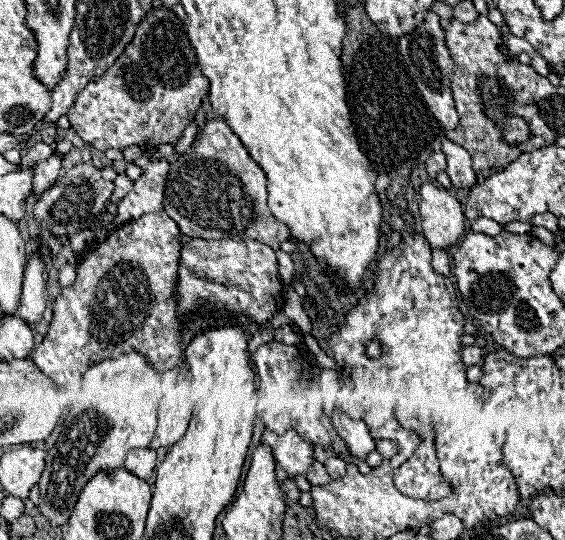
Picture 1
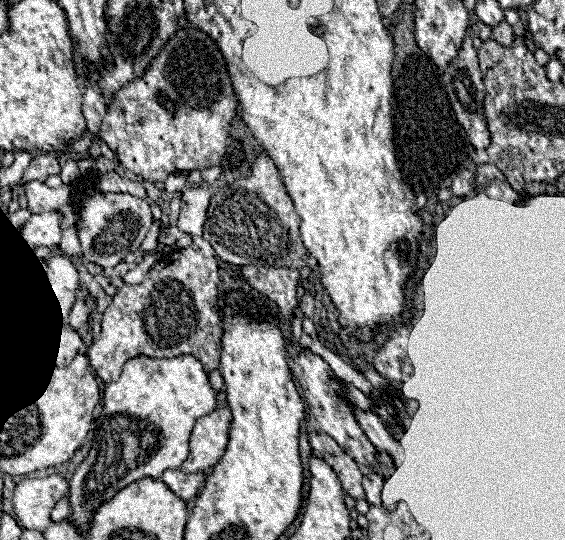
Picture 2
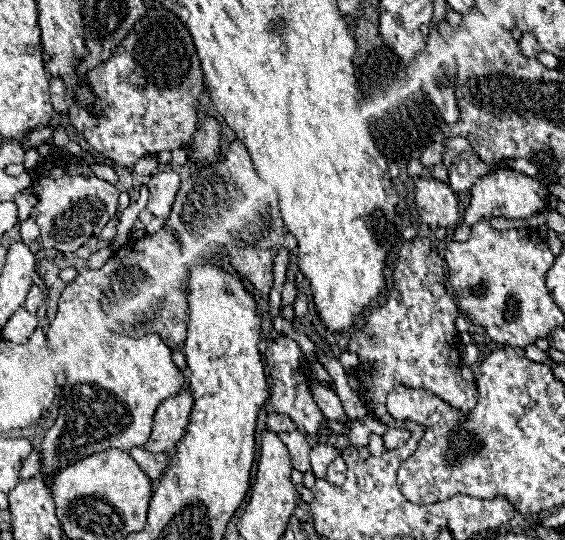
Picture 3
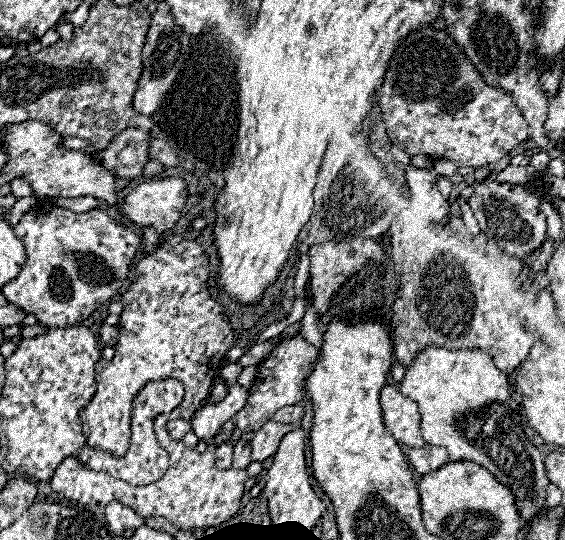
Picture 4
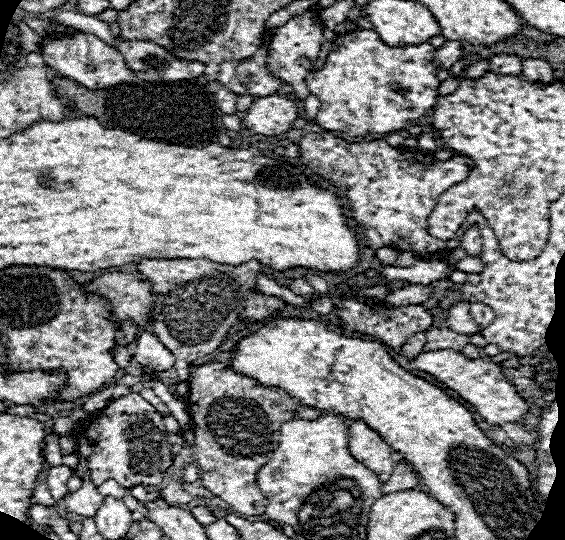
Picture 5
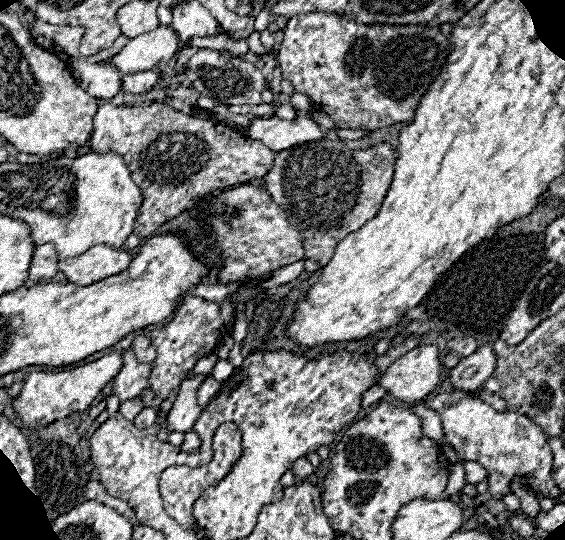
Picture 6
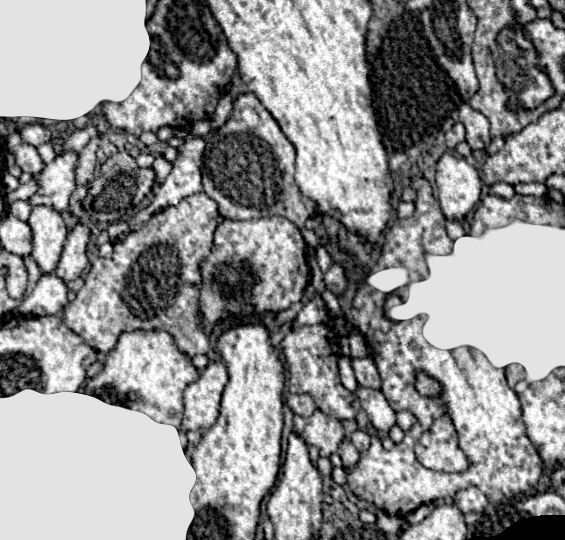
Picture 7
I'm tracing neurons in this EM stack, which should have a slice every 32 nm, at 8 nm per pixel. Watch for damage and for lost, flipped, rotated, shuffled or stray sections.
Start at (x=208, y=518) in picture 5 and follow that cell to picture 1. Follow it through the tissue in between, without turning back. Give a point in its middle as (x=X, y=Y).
(x=34, y=303)

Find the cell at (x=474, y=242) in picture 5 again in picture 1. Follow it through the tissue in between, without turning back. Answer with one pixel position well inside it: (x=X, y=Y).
(x=387, y=449)

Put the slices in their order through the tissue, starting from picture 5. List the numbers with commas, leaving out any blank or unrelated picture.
5, 3, 2, 4, 6, 1, 7

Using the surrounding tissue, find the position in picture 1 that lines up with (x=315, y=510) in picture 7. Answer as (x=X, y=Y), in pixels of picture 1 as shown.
(x=276, y=531)

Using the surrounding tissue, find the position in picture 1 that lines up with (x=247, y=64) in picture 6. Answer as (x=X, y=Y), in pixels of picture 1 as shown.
(x=71, y=172)

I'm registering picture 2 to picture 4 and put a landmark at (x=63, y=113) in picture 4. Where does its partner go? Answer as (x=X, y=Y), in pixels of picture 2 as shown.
(x=550, y=156)

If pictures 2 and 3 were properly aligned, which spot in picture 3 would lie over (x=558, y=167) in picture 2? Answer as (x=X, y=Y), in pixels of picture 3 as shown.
(x=528, y=142)

